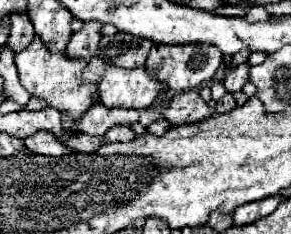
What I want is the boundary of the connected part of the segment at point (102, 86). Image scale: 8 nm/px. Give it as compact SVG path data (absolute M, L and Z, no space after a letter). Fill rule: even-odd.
M109 65L103 75L97 79L101 101L107 107L129 107L129 109L147 109L155 97L169 89L165 83L151 77L145 67L123 69Z

